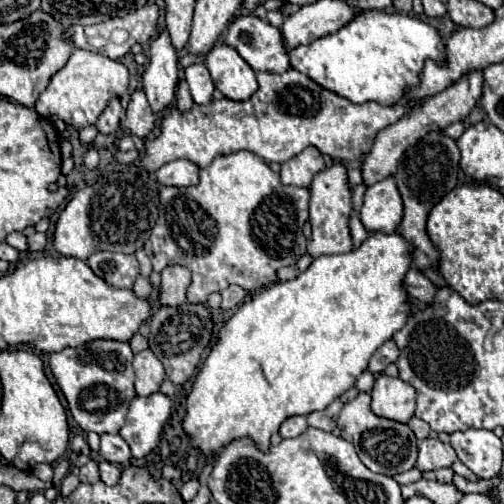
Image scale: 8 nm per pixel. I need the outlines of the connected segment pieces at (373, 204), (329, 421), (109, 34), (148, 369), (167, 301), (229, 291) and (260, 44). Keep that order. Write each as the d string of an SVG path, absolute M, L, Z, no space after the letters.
M393 175L367 187L359 217L367 231L383 229L385 233L391 233L397 229L403 217L403 201Z
M335 399L325 411L315 411L311 415L307 415L307 421L311 427L317 427L317 429L323 429L323 431L333 431L335 429L335 421L337 421L337 415L341 411L343 403L341 399Z
M147 3L143 9L137 9L133 13L129 13L125 19L107 19L95 25L73 25L67 31L67 37L75 43L75 47L79 49L91 49L91 51L107 51L107 57L111 59L123 59L129 49L133 47L133 43L147 43L151 41L151 37L155 37L157 33L157 19L159 19L159 9L153 3Z
M145 349L135 355L133 369L137 375L137 381L135 381L137 395L147 397L147 395L159 391L159 387L165 379L165 369L163 369L161 361L151 353L151 349Z
M169 265L161 271L161 305L181 305L185 301L187 285L191 283L191 271L181 265Z
M229 285L227 289L221 291L221 297L223 297L221 309L233 309L233 307L241 305L243 299L245 299L245 295L247 295L247 291L241 289L239 285Z
M255 15L237 17L227 29L225 43L253 67L253 71L283 73L291 69L281 29Z

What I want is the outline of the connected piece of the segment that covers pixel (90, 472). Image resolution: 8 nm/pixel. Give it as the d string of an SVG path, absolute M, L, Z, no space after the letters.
M91 459L87 465L81 467L79 479L81 479L83 483L95 483L95 481L99 481L99 469L97 469L97 463L95 463L93 459Z

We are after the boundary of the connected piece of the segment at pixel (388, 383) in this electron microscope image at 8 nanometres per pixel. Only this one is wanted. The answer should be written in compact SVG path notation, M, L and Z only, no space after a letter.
M385 373L377 375L371 397L371 411L379 417L407 423L415 413L417 391L399 377L387 377Z

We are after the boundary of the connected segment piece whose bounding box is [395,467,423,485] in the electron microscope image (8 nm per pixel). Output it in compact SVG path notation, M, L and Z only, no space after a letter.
M415 467L415 469L411 469L411 471L407 471L407 473L401 473L399 477L395 477L395 481L397 481L399 485L411 485L411 483L419 481L421 477L423 477L423 473Z

